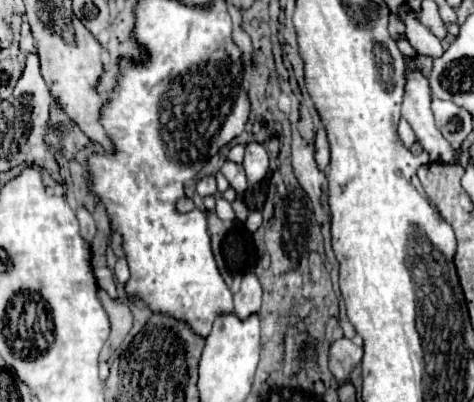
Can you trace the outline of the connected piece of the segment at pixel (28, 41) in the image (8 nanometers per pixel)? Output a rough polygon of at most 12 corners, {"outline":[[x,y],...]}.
{"outline":[[28,23],[22,25],[20,49],[34,53],[34,39]]}

